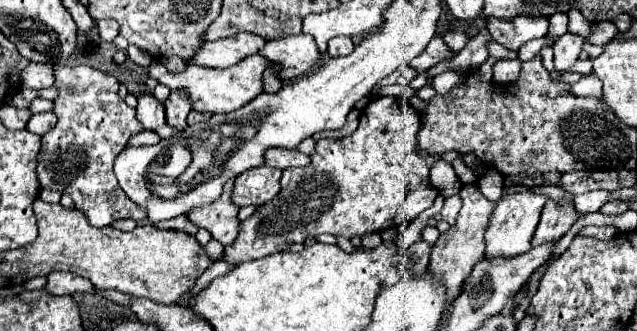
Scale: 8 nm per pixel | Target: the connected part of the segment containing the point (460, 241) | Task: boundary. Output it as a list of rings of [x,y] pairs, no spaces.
[[[464,185],[462,191],[460,191],[460,197],[462,197],[462,209],[458,213],[458,219],[456,223],[440,233],[434,249],[432,249],[432,259],[430,259],[430,269],[442,277],[446,289],[448,289],[448,297],[446,297],[446,309],[448,305],[452,305],[454,297],[458,295],[458,291],[462,289],[462,281],[470,275],[470,269],[474,263],[478,263],[484,255],[484,249],[486,249],[486,243],[484,243],[484,231],[486,227],[490,225],[490,215],[494,211],[494,205],[492,201],[488,201],[480,189],[476,185]]]

